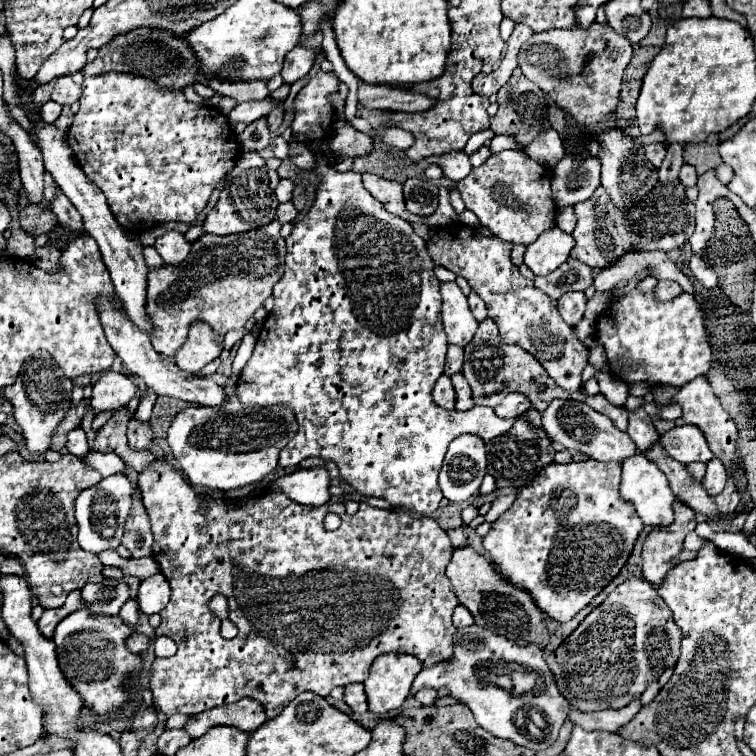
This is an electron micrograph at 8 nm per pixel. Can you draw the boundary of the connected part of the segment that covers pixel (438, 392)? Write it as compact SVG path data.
M440 376L434 390L432 390L432 398L438 406L446 408L446 410L452 410L454 408L454 402L456 402L456 394L454 394L454 388L452 388L452 382L450 382L450 376Z

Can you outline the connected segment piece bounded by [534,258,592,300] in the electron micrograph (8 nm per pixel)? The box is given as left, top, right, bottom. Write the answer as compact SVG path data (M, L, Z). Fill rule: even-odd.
M566 260L556 272L548 276L536 276L534 284L546 292L550 298L558 300L564 292L586 290L592 284L592 270L580 260Z

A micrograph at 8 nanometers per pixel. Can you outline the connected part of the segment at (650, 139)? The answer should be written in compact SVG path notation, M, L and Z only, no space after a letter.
M656 129L649 135L645 135L645 136L642 135L638 138L632 138L632 140L634 140L634 142L638 142L639 144L645 146L647 144L651 144L654 142L663 143L665 141L665 136L661 129Z

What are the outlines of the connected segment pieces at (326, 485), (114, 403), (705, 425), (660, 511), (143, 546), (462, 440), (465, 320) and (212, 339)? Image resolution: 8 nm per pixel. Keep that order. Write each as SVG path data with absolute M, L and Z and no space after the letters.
M326 466L290 472L268 488L282 490L288 498L304 506L322 506L330 500L330 474Z
M108 370L94 384L90 406L96 412L116 410L116 408L126 406L134 398L134 392L136 392L136 386L130 380L130 376Z
M702 376L702 378L696 378L692 380L688 386L682 386L680 392L674 396L674 404L682 406L684 410L684 422L686 424L692 424L696 428L702 430L702 434L706 436L706 442L712 450L712 454L722 460L722 464L726 466L726 470L732 470L738 462L738 446L736 446L736 440L738 440L738 428L734 424L734 420L728 416L728 412L724 412L724 408L720 406L716 394L712 392L712 386L708 384L708 380Z
M636 454L628 460L624 460L622 464L622 482L620 482L620 494L624 500L632 502L638 516L642 518L642 522L646 526L670 526L674 522L674 502L676 502L676 496L666 480L666 476L662 474L662 470L650 462L646 456L642 454Z
M134 482L134 498L132 508L126 518L122 546L132 552L132 558L144 558L152 554L152 532L150 532L150 518L142 504L142 490Z
M464 434L450 442L440 470L440 488L450 502L466 502L482 484L486 474L486 450L478 436Z
M456 282L442 284L440 290L442 290L442 298L444 298L442 322L444 322L444 332L448 334L448 344L456 344L456 346L464 348L476 334L478 322L472 316L466 296L456 286Z
M194 320L188 330L188 338L182 348L174 354L180 370L198 374L206 364L220 356L224 350L224 336L216 334L204 320Z

